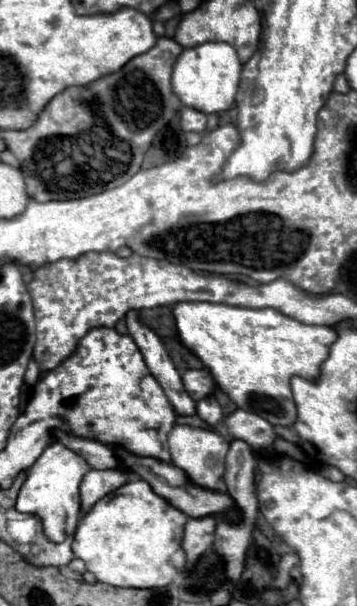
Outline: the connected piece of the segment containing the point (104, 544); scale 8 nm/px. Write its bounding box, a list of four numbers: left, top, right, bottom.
[72,479,188,589]

